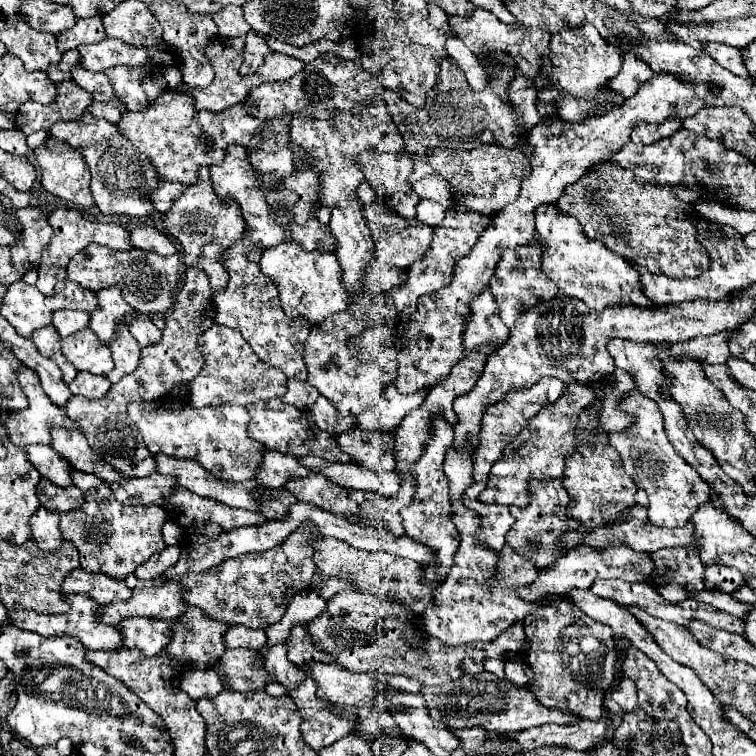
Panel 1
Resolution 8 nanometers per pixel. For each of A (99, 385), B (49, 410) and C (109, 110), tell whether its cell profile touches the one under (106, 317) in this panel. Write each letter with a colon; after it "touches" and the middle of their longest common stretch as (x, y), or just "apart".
A: apart
B: apart
C: apart

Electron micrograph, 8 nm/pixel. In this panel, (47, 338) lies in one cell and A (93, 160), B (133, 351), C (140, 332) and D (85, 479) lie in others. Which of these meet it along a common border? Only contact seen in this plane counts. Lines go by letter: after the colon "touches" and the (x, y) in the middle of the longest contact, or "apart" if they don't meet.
A: apart
B: apart
C: apart
D: apart

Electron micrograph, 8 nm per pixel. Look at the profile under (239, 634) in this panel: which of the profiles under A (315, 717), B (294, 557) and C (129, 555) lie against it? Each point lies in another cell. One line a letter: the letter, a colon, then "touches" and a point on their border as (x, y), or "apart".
A: apart
B: touches (246, 626)
C: apart

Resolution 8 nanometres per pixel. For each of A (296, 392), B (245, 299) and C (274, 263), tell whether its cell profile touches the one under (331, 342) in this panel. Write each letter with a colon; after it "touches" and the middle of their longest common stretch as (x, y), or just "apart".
A: touches (314, 387)
B: touches (304, 352)
C: touches (329, 317)

